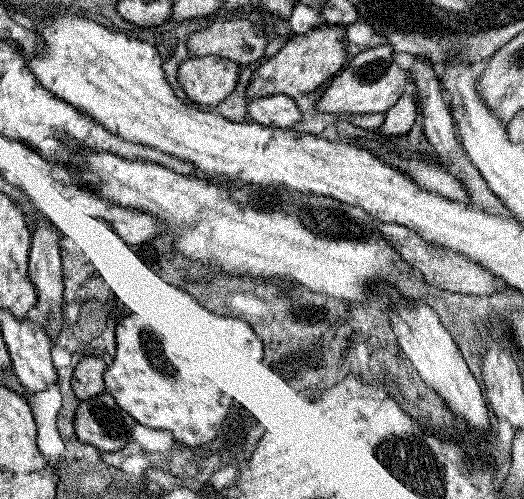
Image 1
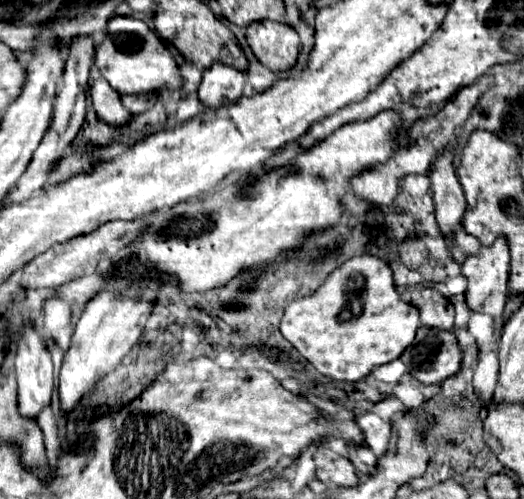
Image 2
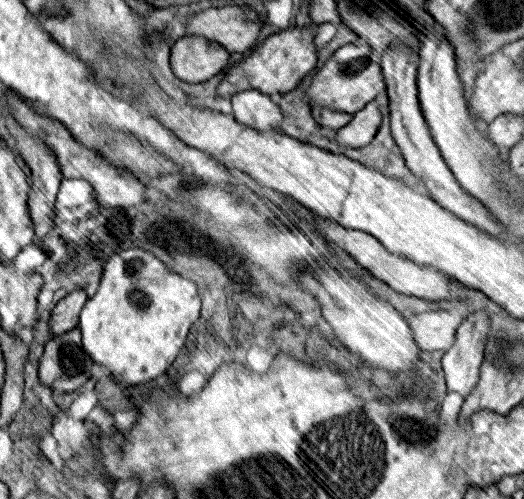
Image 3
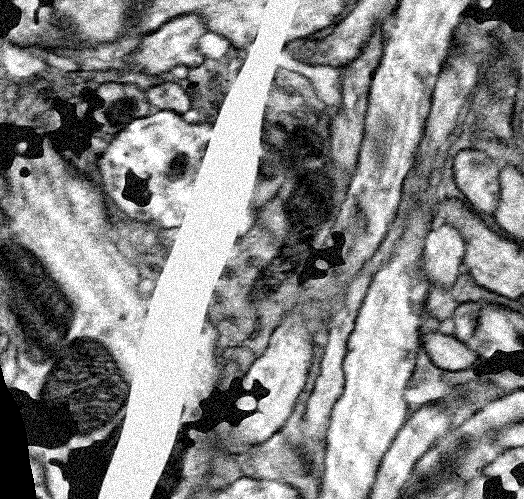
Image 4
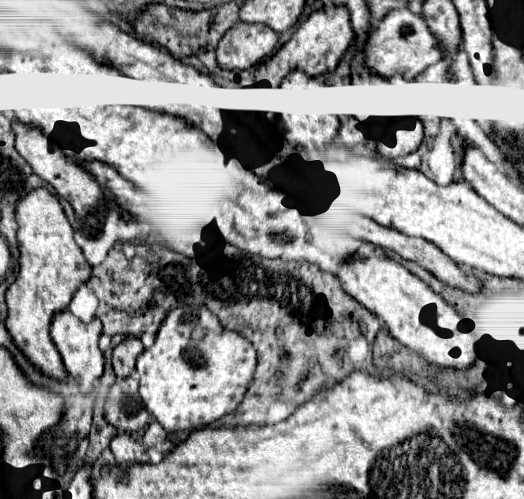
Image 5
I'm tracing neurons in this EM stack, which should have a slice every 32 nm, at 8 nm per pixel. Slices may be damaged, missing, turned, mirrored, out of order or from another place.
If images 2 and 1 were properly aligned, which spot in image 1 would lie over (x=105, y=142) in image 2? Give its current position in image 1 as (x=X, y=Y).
(x=402, y=154)

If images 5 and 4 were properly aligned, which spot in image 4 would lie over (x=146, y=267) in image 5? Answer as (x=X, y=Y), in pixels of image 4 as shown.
(x=298, y=112)

